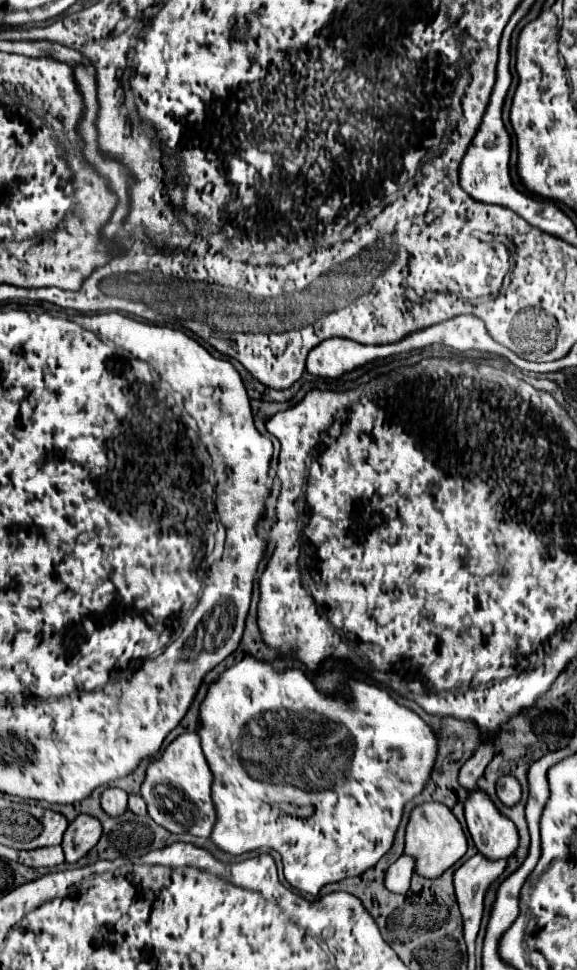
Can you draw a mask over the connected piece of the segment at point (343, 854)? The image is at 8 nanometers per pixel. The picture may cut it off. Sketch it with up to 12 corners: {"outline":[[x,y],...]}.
{"outline":[[244,657],[198,735],[210,839],[310,895],[392,847],[438,739]]}

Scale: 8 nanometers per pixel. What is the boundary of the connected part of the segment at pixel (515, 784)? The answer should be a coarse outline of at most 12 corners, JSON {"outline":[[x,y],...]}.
{"outline":[[514,775],[498,779],[498,799],[516,805],[522,797]]}

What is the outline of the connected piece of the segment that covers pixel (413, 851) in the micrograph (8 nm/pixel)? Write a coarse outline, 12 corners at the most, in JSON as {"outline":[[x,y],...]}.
{"outline":[[444,803],[418,805],[406,827],[416,873],[440,877],[468,849]]}

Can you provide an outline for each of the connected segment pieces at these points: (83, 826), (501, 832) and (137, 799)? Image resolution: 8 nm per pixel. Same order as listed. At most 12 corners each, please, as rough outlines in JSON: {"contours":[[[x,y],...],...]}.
{"contours":[[[78,815],[64,833],[68,863],[82,859],[100,839],[102,825]],[[482,789],[464,815],[478,851],[504,859],[518,849],[516,825]],[[130,795],[128,809],[136,815],[146,815],[142,795]]]}

